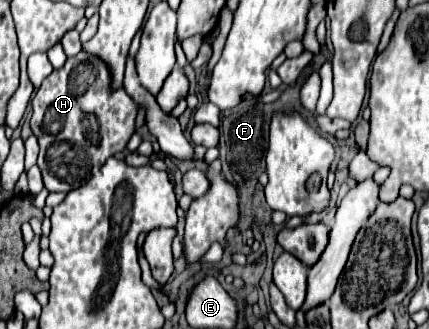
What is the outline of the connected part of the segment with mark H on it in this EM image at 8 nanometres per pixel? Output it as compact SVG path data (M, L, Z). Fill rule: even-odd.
M80 50L76 56L70 56L60 70L54 70L38 88L32 98L32 132L38 138L40 154L38 154L38 168L44 178L44 188L50 192L70 192L80 188L90 180L90 174L98 170L110 156L120 154L126 150L130 136L136 132L136 116L138 104L124 88L112 86L112 72L110 66L90 54Z

